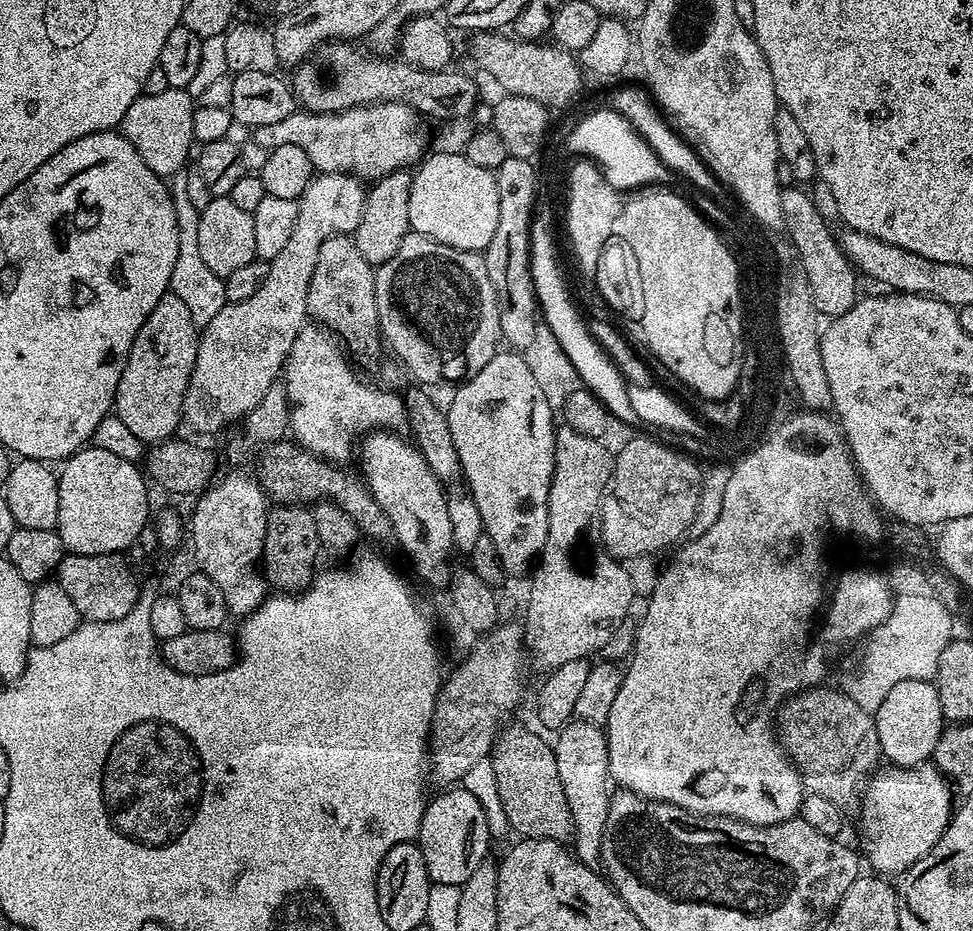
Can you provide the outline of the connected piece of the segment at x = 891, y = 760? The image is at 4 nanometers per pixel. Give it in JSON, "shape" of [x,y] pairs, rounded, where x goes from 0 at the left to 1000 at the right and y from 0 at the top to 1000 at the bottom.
{"shape":[[[932,730],[923,733],[911,745],[906,758],[898,767],[904,811],[914,822],[923,825],[942,825],[958,816],[966,791],[972,781],[968,767],[968,754],[964,754],[964,741],[957,730]]]}

